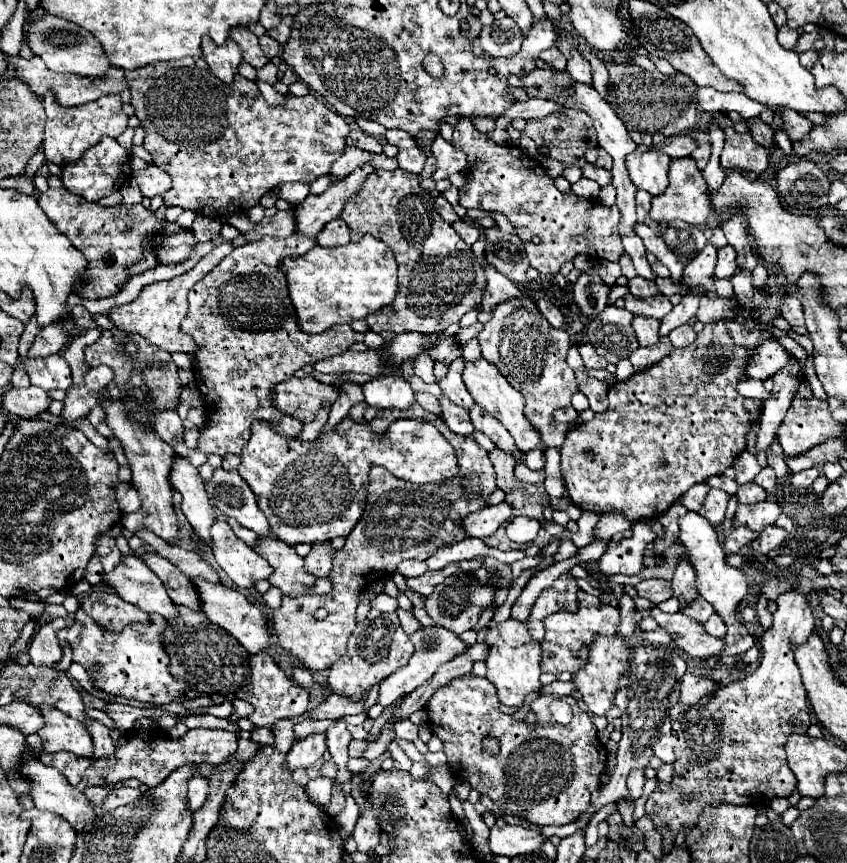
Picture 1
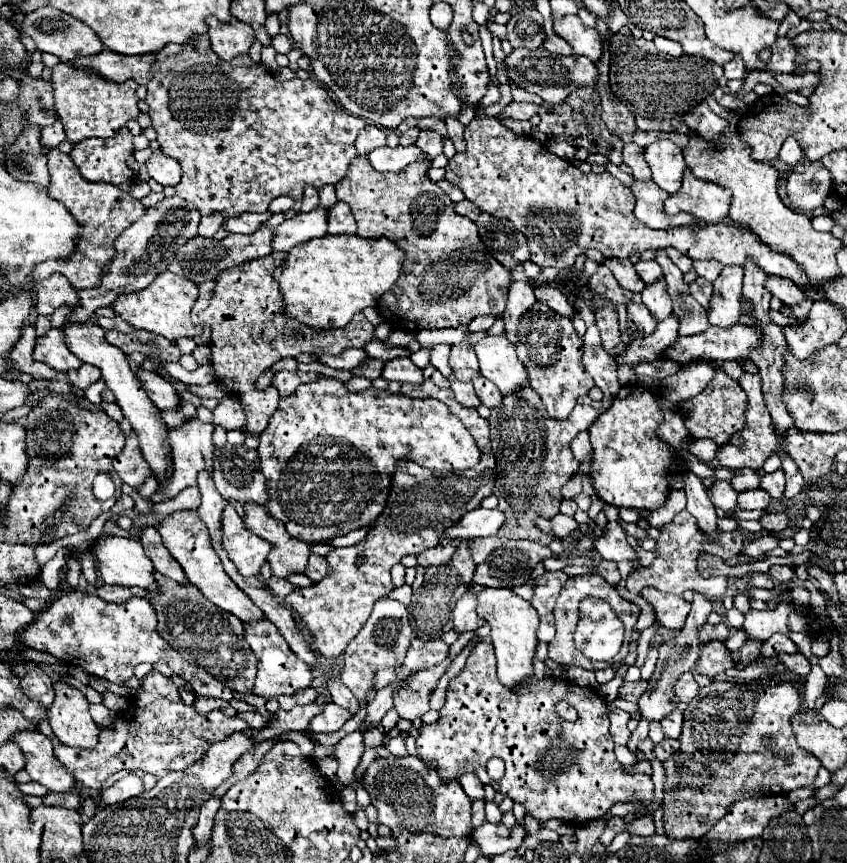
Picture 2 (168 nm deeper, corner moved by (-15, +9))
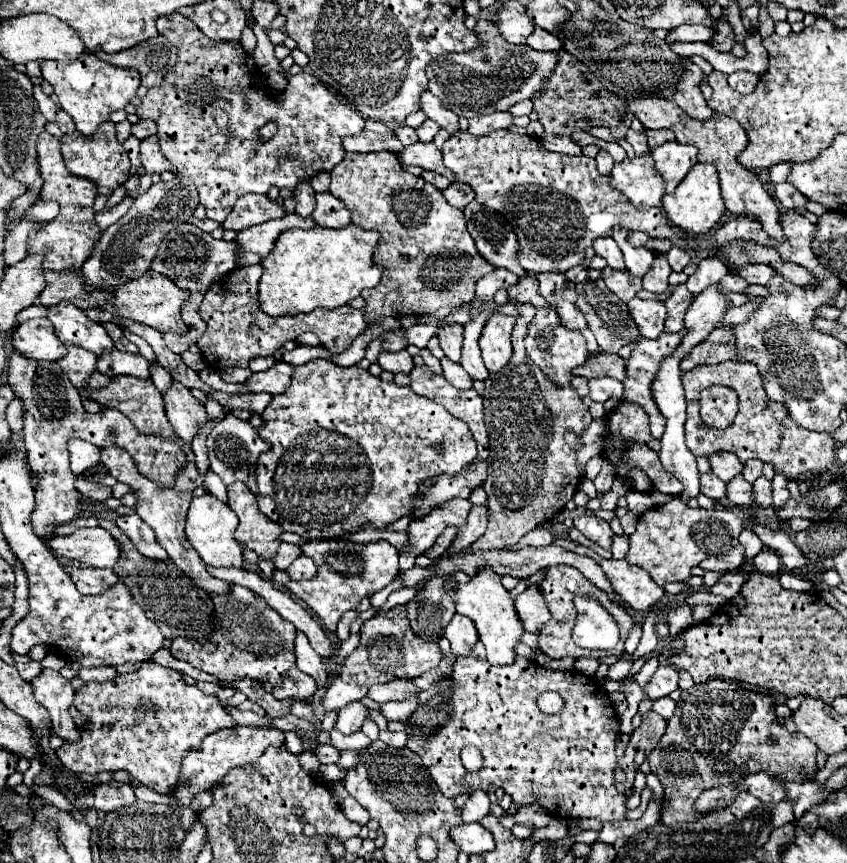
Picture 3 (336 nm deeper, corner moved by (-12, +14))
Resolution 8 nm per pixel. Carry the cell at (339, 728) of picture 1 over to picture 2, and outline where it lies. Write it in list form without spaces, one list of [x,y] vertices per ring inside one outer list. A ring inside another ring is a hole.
[[[331,679],[327,683],[327,689],[329,689],[329,695],[333,697],[335,703],[339,703],[341,707],[349,707],[349,711],[353,711],[353,715],[359,711],[359,701],[339,679]]]

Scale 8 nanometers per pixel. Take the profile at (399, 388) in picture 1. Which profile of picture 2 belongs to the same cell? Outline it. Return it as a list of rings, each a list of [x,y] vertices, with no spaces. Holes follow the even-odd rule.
[[[397,357],[387,361],[381,377],[387,381],[399,381],[399,383],[411,383],[411,385],[423,383],[421,369],[409,357]]]

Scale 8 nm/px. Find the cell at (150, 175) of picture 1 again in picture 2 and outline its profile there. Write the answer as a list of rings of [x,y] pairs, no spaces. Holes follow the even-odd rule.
[[[161,149],[153,151],[151,159],[147,161],[147,171],[151,175],[151,179],[155,179],[161,185],[177,185],[179,177],[181,177],[181,169],[179,169],[179,161],[167,157]]]

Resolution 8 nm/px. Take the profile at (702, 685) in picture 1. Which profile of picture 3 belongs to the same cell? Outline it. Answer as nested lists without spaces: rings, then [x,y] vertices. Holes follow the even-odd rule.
[[[658,666],[654,676],[648,680],[644,694],[646,694],[646,698],[656,700],[656,698],[668,696],[676,688],[678,688],[678,672],[672,666]]]

